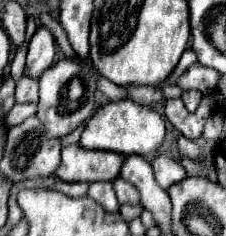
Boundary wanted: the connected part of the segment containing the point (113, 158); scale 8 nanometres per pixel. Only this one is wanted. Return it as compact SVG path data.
M69 145L61 153L57 177L63 181L113 181L121 171L125 155L113 151L87 151L79 145Z

